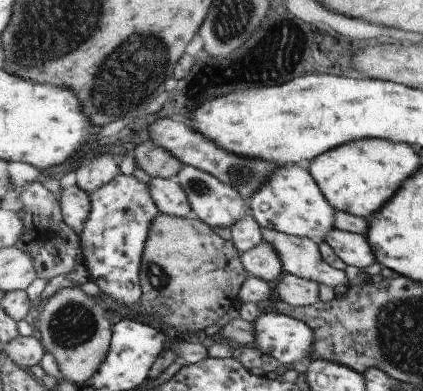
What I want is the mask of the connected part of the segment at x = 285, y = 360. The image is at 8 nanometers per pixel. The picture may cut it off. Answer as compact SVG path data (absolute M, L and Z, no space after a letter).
M269 311L262 312L252 325L254 346L279 364L291 367L294 361L306 364L310 361L314 332L301 321Z

